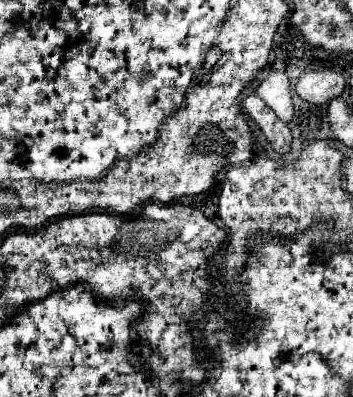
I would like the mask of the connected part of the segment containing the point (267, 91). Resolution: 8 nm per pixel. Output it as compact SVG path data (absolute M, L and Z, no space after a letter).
M272 72L266 80L260 82L256 94L276 112L280 120L286 124L292 120L294 104L290 98L290 80L284 72Z

